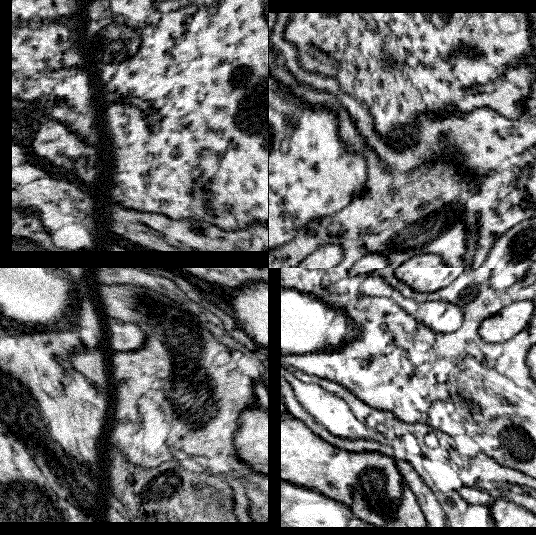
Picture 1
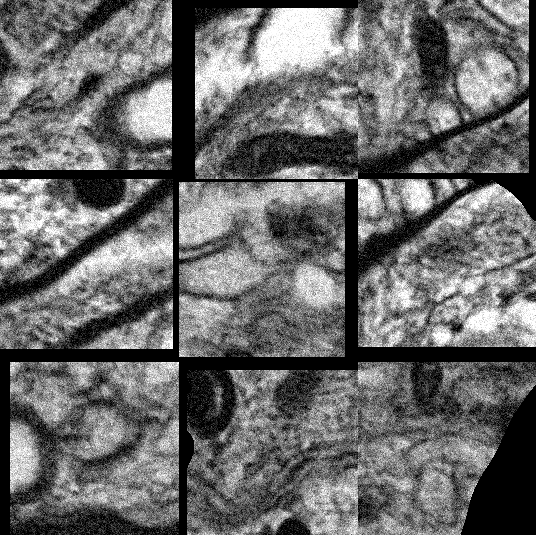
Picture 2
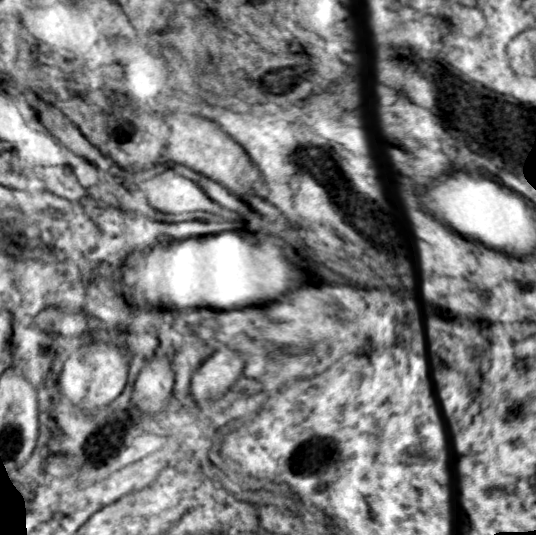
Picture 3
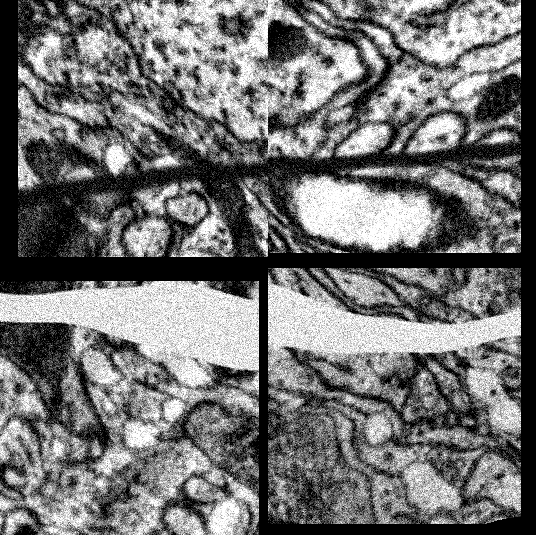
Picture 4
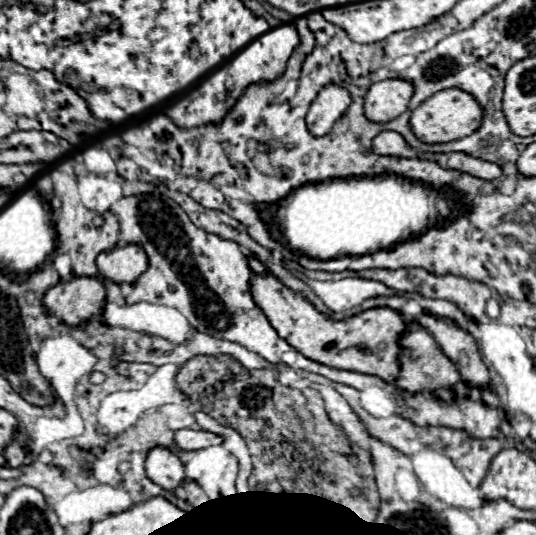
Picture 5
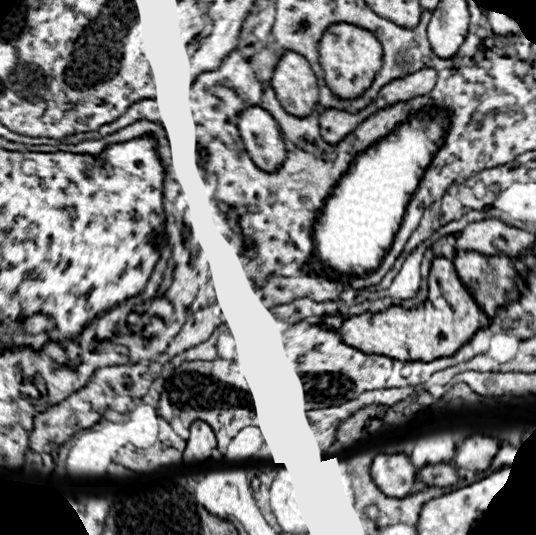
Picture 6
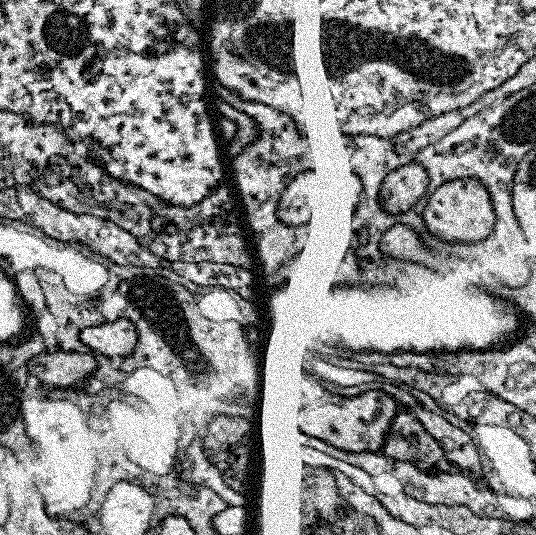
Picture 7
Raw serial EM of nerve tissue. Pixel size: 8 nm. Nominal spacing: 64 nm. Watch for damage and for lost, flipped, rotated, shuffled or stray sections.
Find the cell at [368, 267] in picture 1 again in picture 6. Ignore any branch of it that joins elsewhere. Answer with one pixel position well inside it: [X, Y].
[296, 86]

